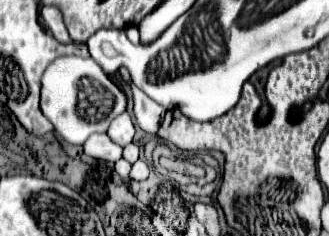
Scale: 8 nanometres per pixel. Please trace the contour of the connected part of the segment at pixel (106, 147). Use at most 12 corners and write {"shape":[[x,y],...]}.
{"shape":[[106,133],[92,135],[84,143],[84,153],[102,159],[118,161],[122,147]]}

